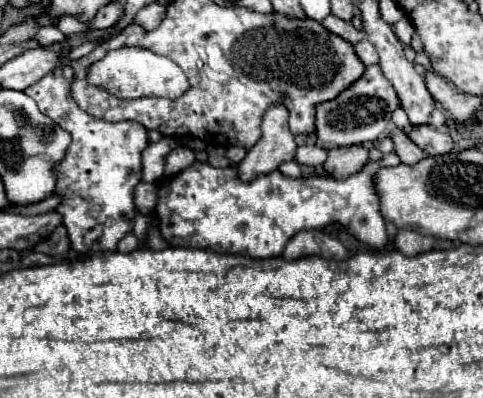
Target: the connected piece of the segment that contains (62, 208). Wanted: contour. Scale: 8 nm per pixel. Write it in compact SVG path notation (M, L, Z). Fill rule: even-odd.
M60 67L46 73L24 93L36 101L42 113L46 113L72 137L64 159L54 165L54 193L62 195L56 211L62 215L72 247L82 255L92 255L94 251L114 251L118 241L132 231L134 217L138 215L134 189L142 181L142 151L150 143L148 129L136 121L110 123L82 111L72 99L70 81L62 75Z

